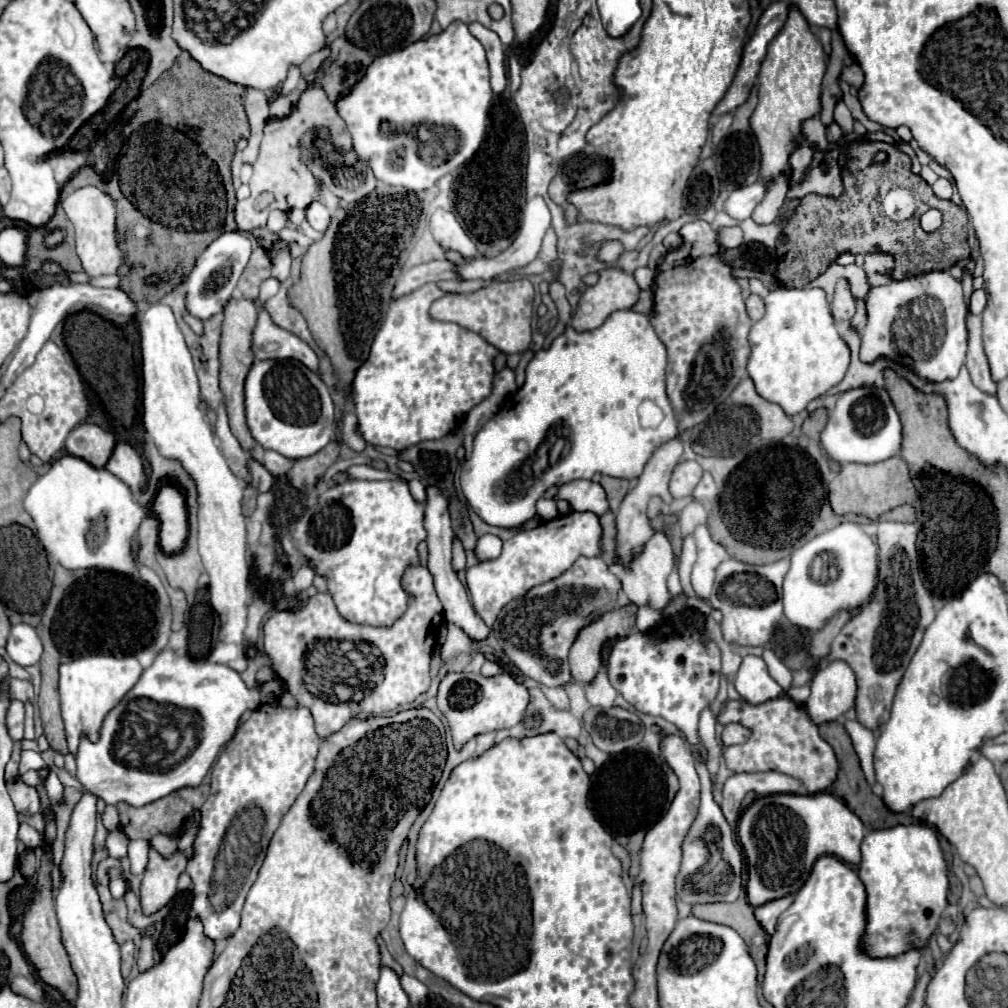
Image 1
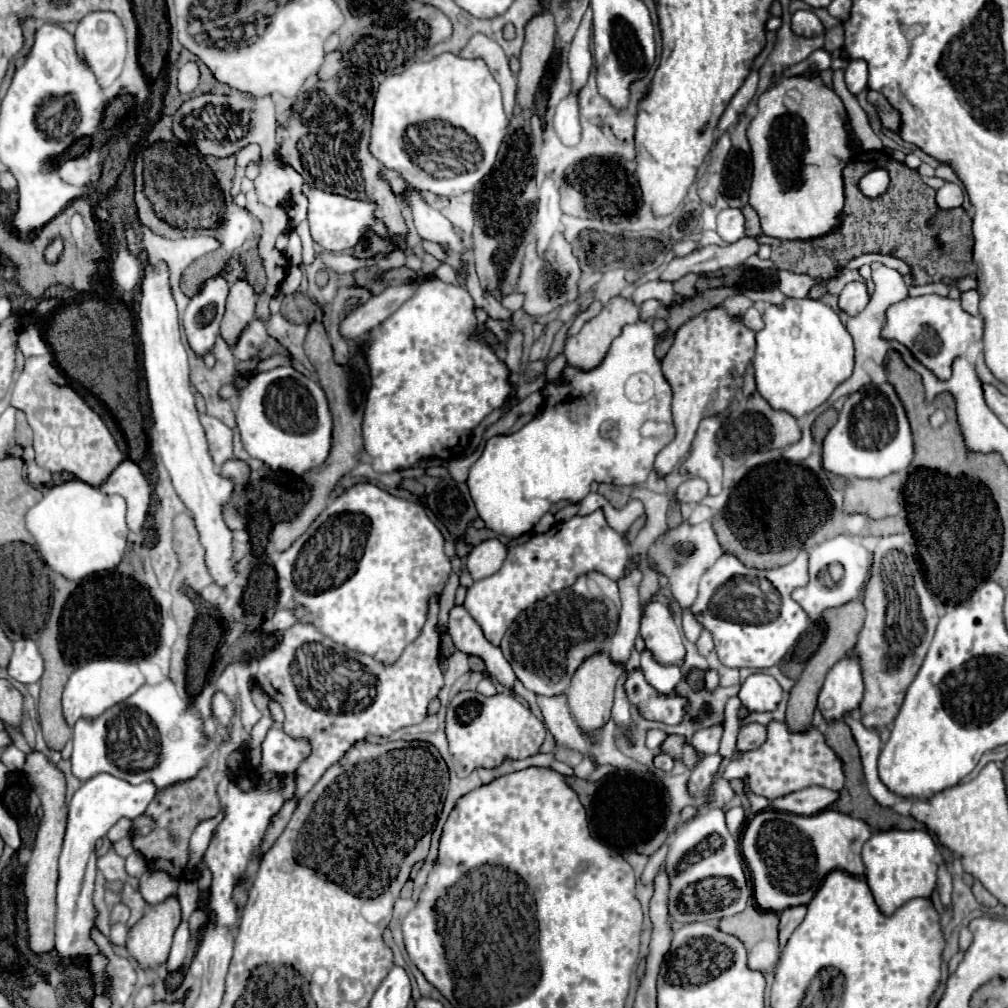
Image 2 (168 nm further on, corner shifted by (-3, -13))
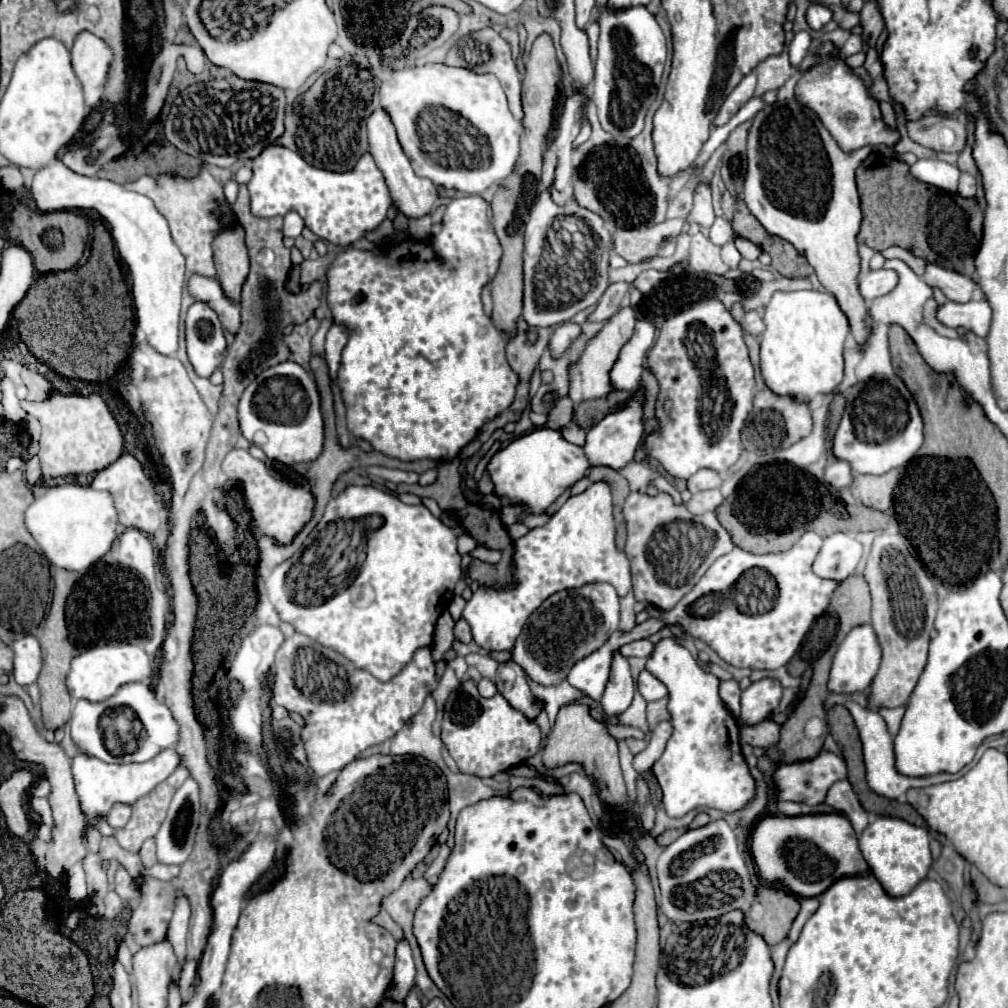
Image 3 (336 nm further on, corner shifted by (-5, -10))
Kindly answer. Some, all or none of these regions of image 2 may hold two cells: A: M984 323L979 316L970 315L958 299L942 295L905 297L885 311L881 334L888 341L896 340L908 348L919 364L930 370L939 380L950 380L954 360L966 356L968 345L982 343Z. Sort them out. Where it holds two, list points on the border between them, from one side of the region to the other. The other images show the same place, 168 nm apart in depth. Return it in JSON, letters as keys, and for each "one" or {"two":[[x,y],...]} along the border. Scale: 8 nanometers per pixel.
{"A":"one"}

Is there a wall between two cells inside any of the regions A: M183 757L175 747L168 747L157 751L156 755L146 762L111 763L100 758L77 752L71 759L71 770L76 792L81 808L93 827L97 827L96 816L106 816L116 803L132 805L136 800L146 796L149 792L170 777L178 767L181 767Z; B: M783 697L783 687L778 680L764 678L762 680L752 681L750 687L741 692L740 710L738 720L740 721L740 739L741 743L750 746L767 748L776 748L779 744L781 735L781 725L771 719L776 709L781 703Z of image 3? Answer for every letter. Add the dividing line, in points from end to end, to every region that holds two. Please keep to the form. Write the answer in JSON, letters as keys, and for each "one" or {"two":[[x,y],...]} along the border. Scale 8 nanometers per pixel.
{"A":"one","B":{"two":[[770,717],[768,716],[753,725],[741,727]]}}

